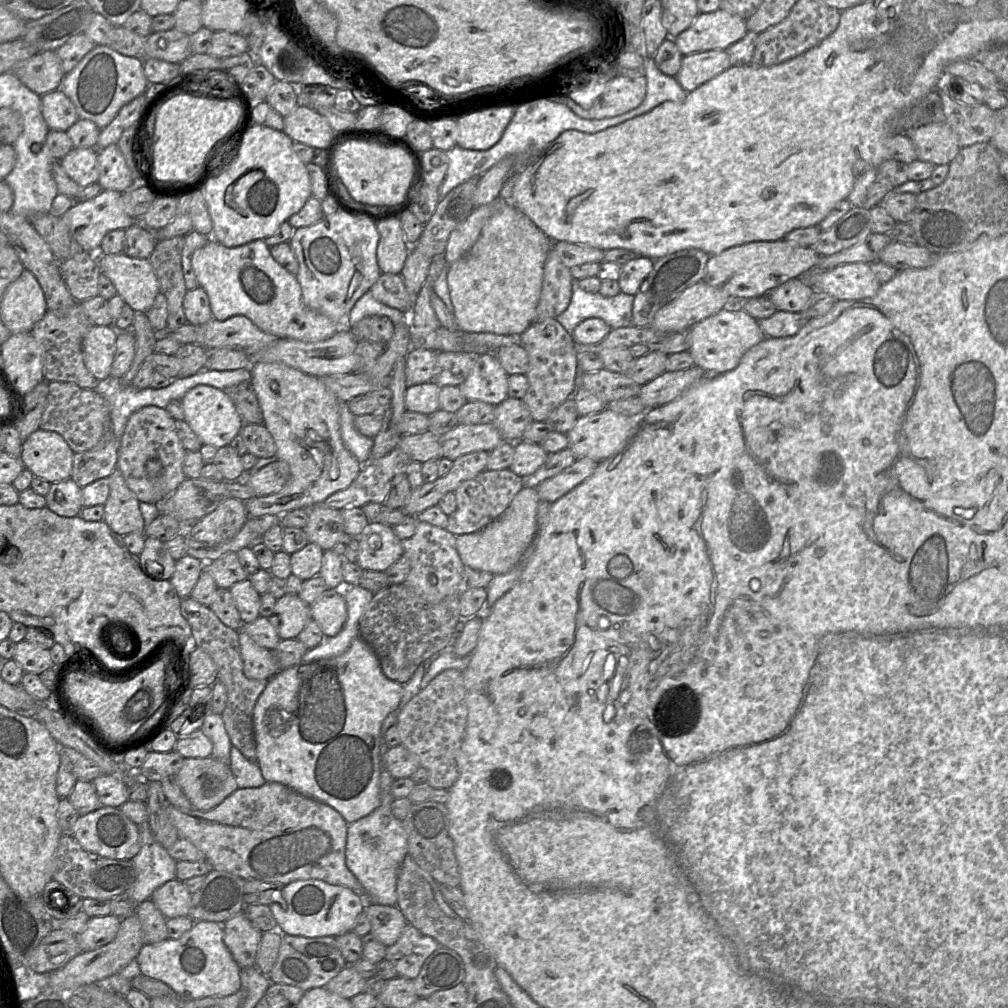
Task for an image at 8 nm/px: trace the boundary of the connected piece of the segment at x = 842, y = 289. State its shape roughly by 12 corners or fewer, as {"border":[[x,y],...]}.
{"border":[[870,264],[814,267],[799,278],[836,300],[871,298],[882,285]]}

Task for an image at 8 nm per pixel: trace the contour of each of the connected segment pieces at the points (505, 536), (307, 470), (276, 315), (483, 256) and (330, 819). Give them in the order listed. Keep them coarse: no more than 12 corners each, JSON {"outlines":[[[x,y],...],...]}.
{"outlines":[[[536,489],[456,536],[467,570],[509,572],[536,536]],[[252,363],[263,424],[290,478],[249,517],[311,509],[356,479],[322,379]],[[264,240],[191,257],[212,316],[280,339],[340,328],[308,308]],[[510,201],[448,268],[457,327],[520,336],[553,242]],[[278,783],[168,807],[213,869],[364,890],[347,822]]]}

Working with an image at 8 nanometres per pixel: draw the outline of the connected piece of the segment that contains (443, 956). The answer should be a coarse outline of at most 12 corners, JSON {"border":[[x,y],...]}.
{"border":[[438,946],[412,979],[419,998],[463,982],[464,964]]}

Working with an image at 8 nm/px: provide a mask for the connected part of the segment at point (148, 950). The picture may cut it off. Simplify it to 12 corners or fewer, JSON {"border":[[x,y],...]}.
{"border":[[224,925],[144,945],[141,974],[184,999],[230,996],[241,968]]}

